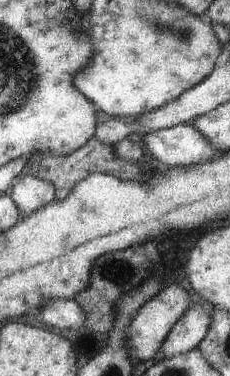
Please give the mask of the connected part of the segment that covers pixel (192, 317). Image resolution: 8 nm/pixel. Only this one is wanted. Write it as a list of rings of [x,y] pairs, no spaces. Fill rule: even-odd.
[[[194,298],[192,307],[177,321],[163,341],[159,355],[170,359],[197,348],[206,335],[214,310],[207,302]]]

